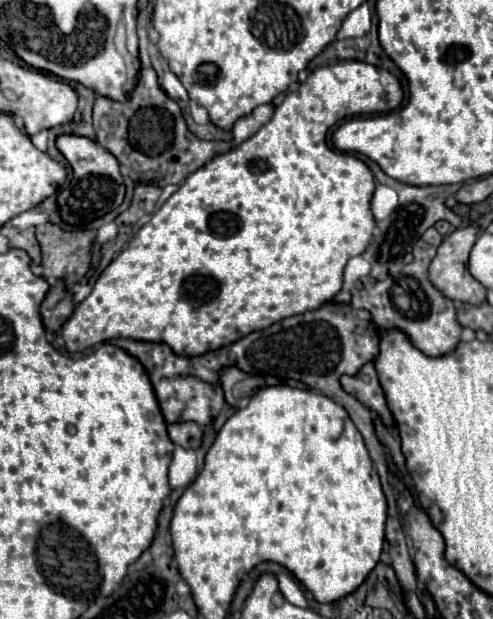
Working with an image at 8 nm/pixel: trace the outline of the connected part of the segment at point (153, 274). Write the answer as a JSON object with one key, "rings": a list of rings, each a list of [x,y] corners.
{"rings":[[[341,61],[337,65],[315,69],[307,77],[307,81],[301,83],[301,87],[297,91],[293,91],[285,97],[285,101],[275,109],[275,115],[267,125],[263,125],[253,137],[249,137],[247,141],[237,145],[233,151],[213,157],[207,165],[203,165],[201,169],[191,173],[185,179],[185,183],[179,187],[179,191],[173,193],[169,197],[169,201],[159,211],[153,213],[151,221],[135,233],[135,237],[129,241],[129,247],[123,249],[111,261],[111,265],[99,275],[91,295],[77,305],[71,319],[63,325],[63,339],[65,339],[67,351],[81,353],[81,351],[93,347],[95,343],[103,343],[103,341],[117,339],[117,337],[131,337],[131,339],[141,339],[141,341],[167,343],[177,355],[195,357],[195,355],[203,355],[207,351],[215,351],[225,345],[231,345],[255,329],[267,329],[269,325],[273,325],[285,317],[305,313],[311,309],[319,309],[323,303],[331,301],[341,291],[343,269],[345,269],[347,261],[355,255],[361,255],[371,241],[371,235],[375,229],[375,217],[371,217],[371,193],[375,191],[375,177],[361,159],[357,159],[349,153],[331,151],[325,143],[325,135],[335,123],[339,123],[345,117],[389,113],[389,111],[395,111],[401,105],[401,101],[403,101],[403,91],[401,91],[401,83],[397,81],[397,77],[393,77],[387,71],[381,73],[377,67],[373,67],[369,63]]]}

